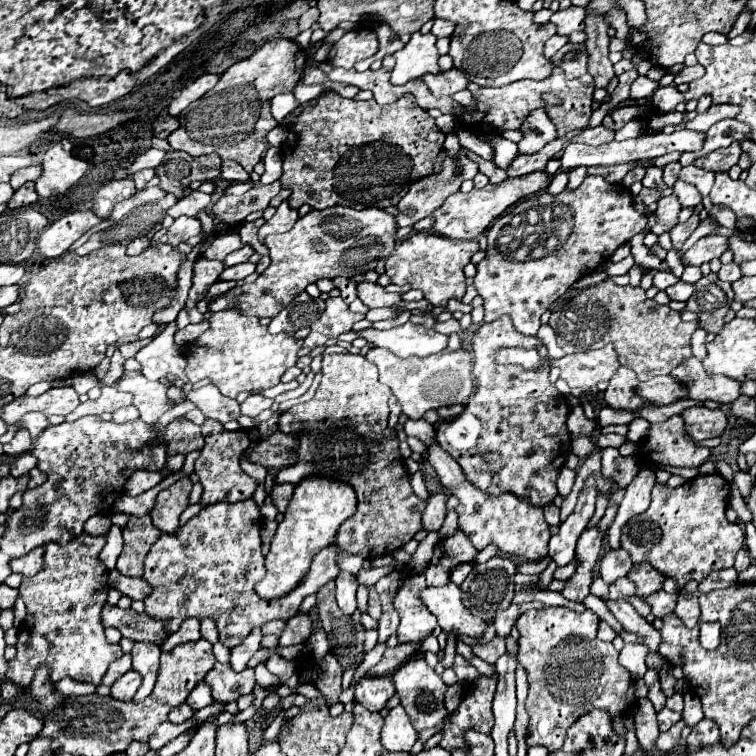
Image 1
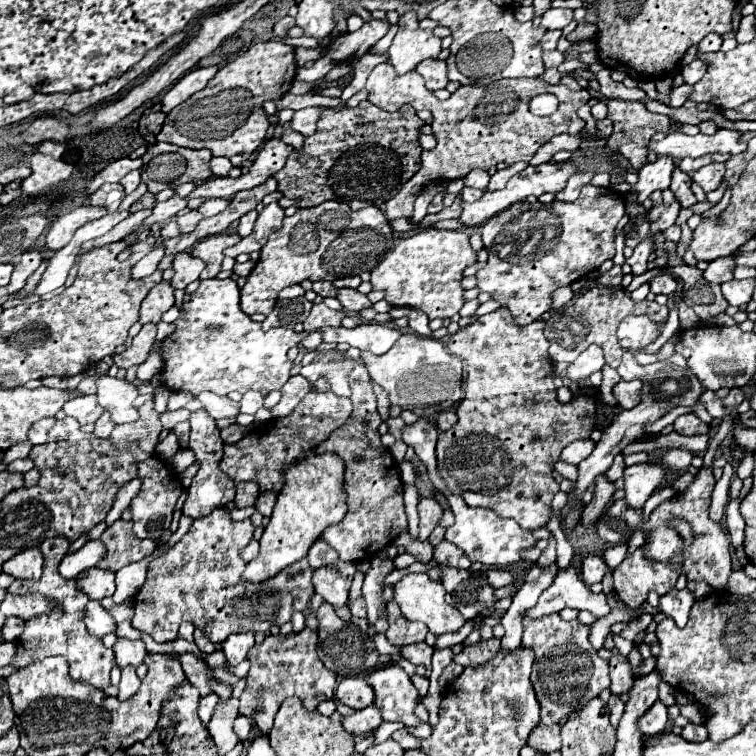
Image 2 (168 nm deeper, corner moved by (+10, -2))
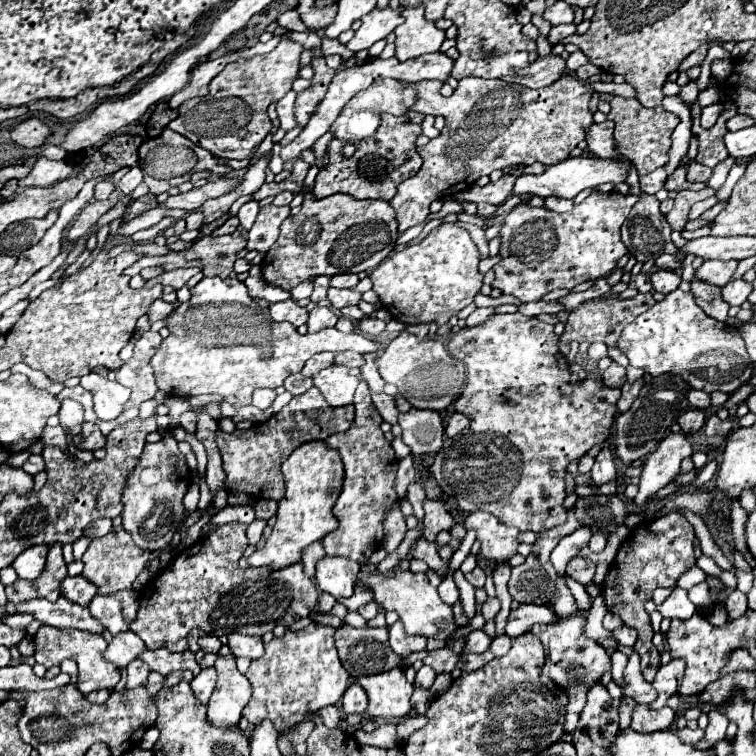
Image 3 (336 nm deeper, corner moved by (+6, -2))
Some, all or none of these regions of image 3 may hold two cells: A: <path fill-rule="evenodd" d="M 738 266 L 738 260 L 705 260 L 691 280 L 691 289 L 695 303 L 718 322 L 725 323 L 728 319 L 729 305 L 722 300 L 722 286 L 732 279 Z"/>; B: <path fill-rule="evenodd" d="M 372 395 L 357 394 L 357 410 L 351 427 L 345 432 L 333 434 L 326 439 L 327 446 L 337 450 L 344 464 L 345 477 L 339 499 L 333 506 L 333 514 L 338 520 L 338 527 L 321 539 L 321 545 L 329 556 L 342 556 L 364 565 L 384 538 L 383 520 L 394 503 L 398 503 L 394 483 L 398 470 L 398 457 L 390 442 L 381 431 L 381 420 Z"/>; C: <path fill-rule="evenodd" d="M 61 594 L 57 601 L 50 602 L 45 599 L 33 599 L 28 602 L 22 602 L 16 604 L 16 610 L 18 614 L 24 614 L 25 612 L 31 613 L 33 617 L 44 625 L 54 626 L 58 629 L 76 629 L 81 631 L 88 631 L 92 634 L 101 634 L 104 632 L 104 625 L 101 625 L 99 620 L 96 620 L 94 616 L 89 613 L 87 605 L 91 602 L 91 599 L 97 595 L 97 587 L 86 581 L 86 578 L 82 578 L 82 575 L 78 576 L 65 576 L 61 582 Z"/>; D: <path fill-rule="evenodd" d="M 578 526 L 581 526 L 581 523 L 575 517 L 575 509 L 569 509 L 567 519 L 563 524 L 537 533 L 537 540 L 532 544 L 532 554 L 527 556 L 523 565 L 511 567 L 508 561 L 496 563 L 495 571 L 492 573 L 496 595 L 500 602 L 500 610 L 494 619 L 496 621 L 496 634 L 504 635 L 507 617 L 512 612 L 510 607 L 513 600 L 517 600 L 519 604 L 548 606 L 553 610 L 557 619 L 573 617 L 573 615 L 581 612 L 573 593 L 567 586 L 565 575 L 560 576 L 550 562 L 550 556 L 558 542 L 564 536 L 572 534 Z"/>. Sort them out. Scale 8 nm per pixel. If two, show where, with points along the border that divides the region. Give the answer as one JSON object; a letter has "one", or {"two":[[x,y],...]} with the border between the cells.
{"A":{"two":[[694,279],[708,283],[721,287]]},"B":"one","C":{"two":[[60,597],[73,602],[85,607]]},"D":{"two":[[512,567],[507,580],[507,592],[513,599]]}}

